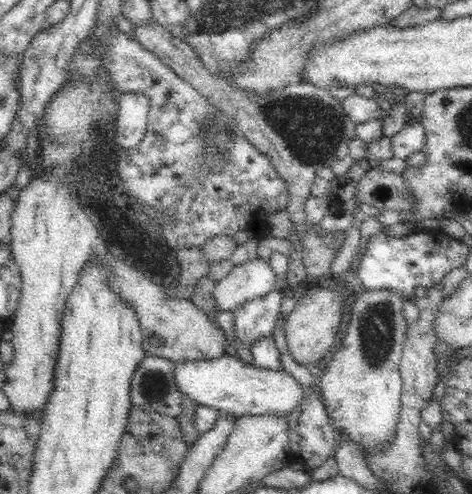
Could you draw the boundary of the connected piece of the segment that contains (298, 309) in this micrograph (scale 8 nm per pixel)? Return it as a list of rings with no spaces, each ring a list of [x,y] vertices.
[[[336,276],[329,277],[322,286],[303,292],[298,296],[297,305],[286,316],[285,334],[289,354],[301,366],[307,367],[315,362],[320,364],[325,354],[331,351],[335,344],[335,336],[343,314],[341,305],[344,301],[341,296],[342,288],[337,284],[337,279]]]

